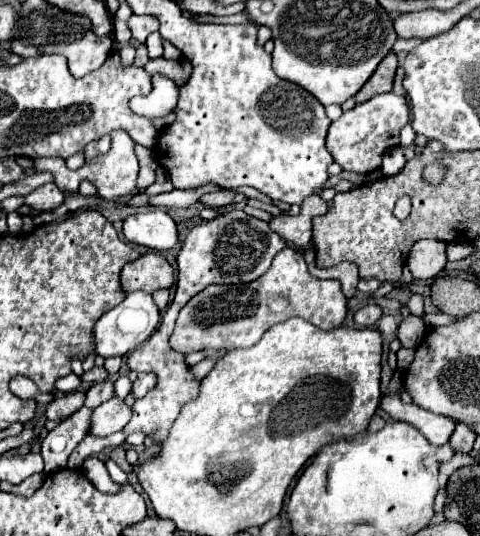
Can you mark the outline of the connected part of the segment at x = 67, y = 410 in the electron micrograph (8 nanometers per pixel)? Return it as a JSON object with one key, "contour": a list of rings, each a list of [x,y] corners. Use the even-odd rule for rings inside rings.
{"contour":[[[76,391],[76,393],[68,393],[64,397],[54,399],[46,409],[46,415],[52,421],[60,421],[60,417],[70,417],[76,409],[80,409],[84,405],[84,393]]]}

